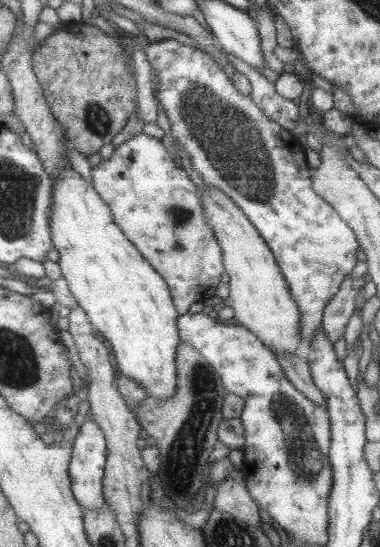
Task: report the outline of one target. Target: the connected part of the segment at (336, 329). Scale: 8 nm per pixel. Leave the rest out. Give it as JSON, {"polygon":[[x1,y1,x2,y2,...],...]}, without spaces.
{"polygon":[[345,276,337,293,325,304,320,323,331,344,344,336,349,316,356,311,355,294,363,284,362,277]]}

